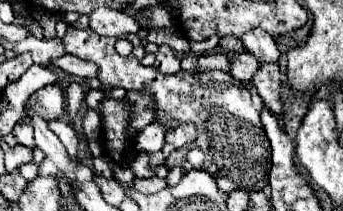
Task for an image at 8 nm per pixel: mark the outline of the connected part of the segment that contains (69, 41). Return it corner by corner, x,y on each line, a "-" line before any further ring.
72,25
68,27
66,35
62,37
68,55
92,61
92,63
96,63
100,67
98,79
104,85
122,87
126,91
134,89
134,91
148,91
148,93
152,93
156,97
156,121
172,121
172,119
176,119
178,123
194,123
196,125
198,139
192,145
186,145
186,147
176,149
174,153
170,153
170,157
166,159
168,167
176,167
178,165
184,171
190,171
194,167
204,169
204,171
208,171
216,179
220,191
224,191
224,193
230,193
230,191
236,191
236,189
254,193
254,191
264,189
264,185
268,183
268,169
270,169
270,141
268,141
266,131
264,131
262,121
260,121
262,99
256,93
256,87
252,83
240,85
230,73
224,73
224,71
208,71
208,73
180,71
180,73
176,73
172,77
162,75
156,67
144,67
140,63
140,59
144,57
144,47
142,47
138,35
126,35
124,37
124,39
128,39
134,45
134,51
128,57
120,57
116,53
116,49
114,49
116,39
118,37
100,37
92,29
80,31
80,29
72,27

